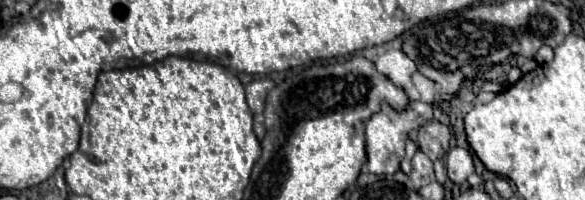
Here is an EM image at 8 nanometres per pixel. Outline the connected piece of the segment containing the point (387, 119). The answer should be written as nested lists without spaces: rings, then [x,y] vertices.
[[[410,102],[408,110],[396,112],[388,104],[382,104],[382,110],[374,114],[366,122],[366,150],[368,150],[368,170],[372,174],[396,174],[400,170],[400,162],[404,158],[404,146],[408,132],[414,128],[420,128],[426,122],[432,122],[432,106],[424,102]]]

